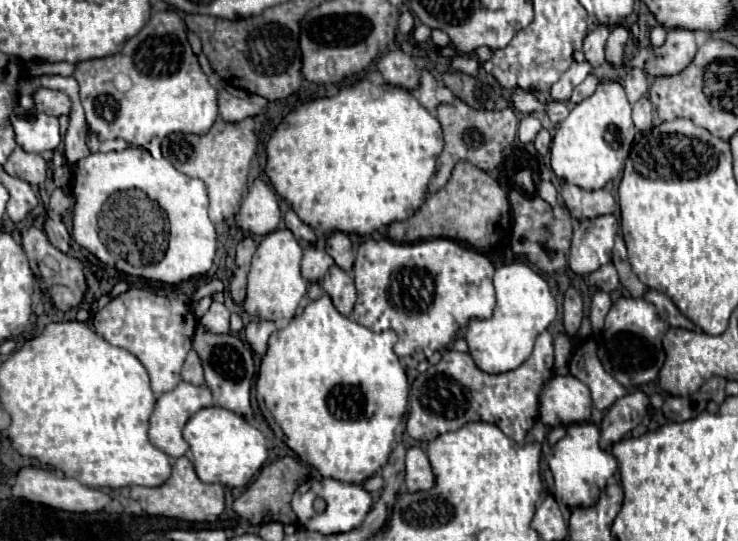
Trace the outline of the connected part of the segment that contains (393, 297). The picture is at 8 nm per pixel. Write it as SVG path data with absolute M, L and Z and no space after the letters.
M384 238L366 240L360 244L354 260L354 284L358 298L350 318L370 330L394 330L398 334L398 342L394 346L396 356L406 368L416 368L436 350L446 350L458 330L470 320L488 320L492 316L496 306L492 276L494 266L484 254L464 248L448 238L424 240L418 244L394 244Z

